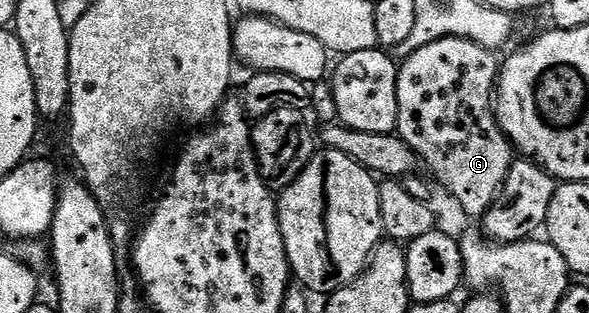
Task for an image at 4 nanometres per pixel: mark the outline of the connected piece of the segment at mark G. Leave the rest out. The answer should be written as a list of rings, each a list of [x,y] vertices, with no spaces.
[[[448,37],[447,39],[431,43],[415,53],[408,54],[404,58],[405,62],[402,60],[398,68],[398,125],[395,132],[396,136],[402,137],[409,144],[415,151],[418,162],[424,168],[426,165],[430,169],[428,172],[431,174],[432,180],[444,192],[446,189],[465,208],[466,215],[477,217],[477,219],[484,218],[486,211],[491,208],[493,202],[501,194],[501,189],[505,186],[505,181],[509,177],[509,172],[513,169],[513,162],[515,160],[513,142],[509,140],[507,134],[501,130],[501,124],[497,122],[497,110],[495,108],[495,94],[497,93],[497,84],[499,82],[499,57],[498,61],[497,57],[498,54],[494,50],[483,47],[479,43],[468,41],[462,37]]]

